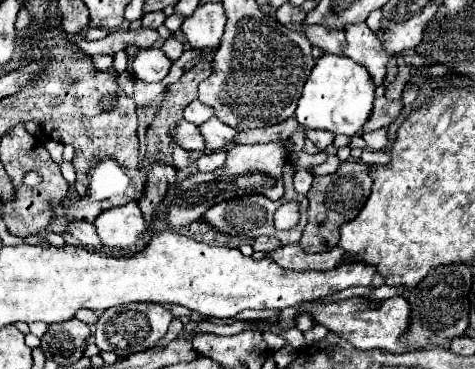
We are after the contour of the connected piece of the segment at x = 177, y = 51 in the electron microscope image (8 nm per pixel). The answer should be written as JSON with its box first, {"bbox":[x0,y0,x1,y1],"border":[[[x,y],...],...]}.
{"bbox":[161,35,184,61],"border":[[[173,35],[164,42],[161,50],[172,61],[176,61],[184,52],[182,42],[179,42]]]}

